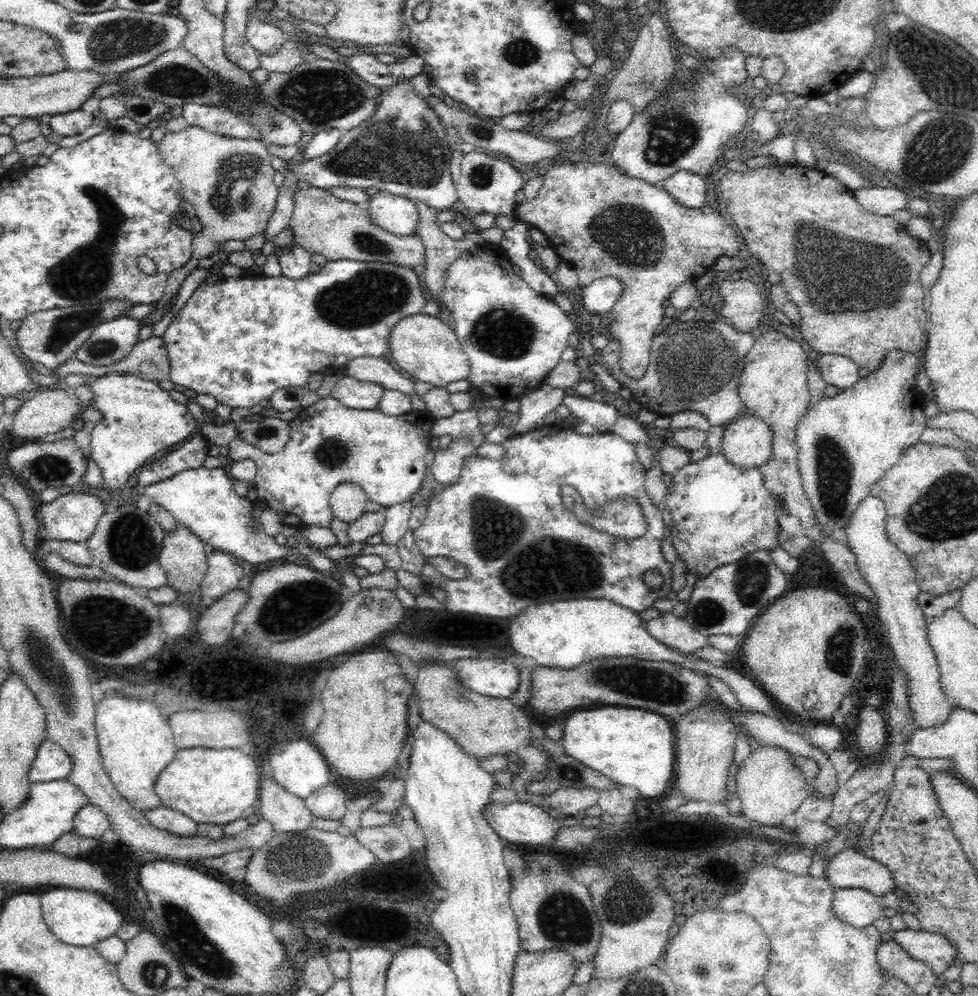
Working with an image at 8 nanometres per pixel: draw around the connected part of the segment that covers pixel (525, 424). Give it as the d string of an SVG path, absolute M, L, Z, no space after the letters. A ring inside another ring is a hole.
M547 384L524 394L519 400L518 422L513 432L524 434L542 426L546 414L562 404L563 396L562 389L552 388Z

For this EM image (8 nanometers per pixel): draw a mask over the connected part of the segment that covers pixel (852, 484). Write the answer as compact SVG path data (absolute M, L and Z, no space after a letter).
M890 350L879 367L867 376L860 377L850 388L840 391L834 398L824 396L816 404L810 405L808 412L800 419L796 428L798 468L819 533L823 536L832 536L836 530L844 530L858 503L870 493L871 486L896 464L904 448L919 441L927 418L919 407L926 397L914 386L916 361L914 353Z

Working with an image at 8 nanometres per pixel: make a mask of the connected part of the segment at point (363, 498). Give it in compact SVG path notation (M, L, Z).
M352 481L340 483L329 494L330 508L333 516L344 522L352 522L364 512L364 505L368 502L366 491L360 484Z

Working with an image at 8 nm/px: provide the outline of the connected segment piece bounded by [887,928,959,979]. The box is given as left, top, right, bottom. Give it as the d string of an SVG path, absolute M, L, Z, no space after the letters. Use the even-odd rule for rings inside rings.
M906 928L893 931L887 939L900 946L912 958L928 963L938 979L947 966L959 963L953 946L939 934Z

